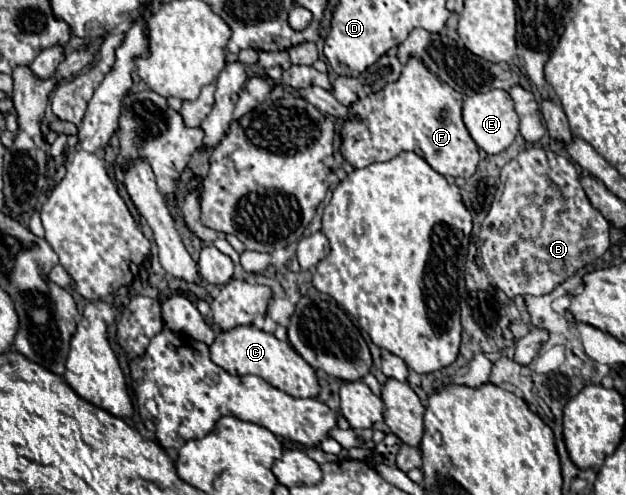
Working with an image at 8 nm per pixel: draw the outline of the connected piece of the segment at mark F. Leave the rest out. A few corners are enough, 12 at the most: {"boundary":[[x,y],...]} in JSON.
{"boundary":[[419,58],[349,106],[341,152],[365,168],[413,150],[471,178],[463,96]]}

